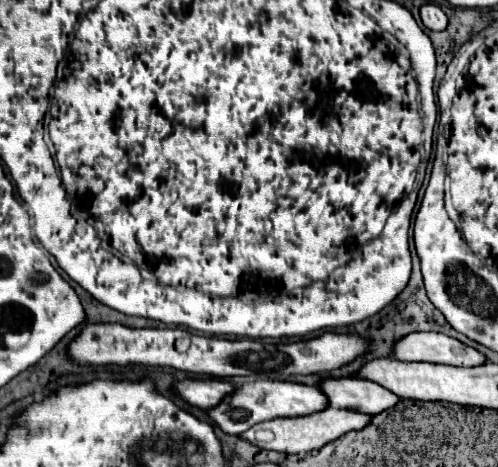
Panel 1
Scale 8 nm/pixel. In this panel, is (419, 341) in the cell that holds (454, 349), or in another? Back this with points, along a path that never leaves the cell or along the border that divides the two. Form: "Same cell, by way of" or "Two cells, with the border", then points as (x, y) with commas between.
Same cell, by way of (455, 345)

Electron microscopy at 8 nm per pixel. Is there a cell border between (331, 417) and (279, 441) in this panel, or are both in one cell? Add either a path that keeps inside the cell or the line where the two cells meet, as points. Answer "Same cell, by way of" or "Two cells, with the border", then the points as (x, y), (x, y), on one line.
Same cell, by way of (306, 430)

